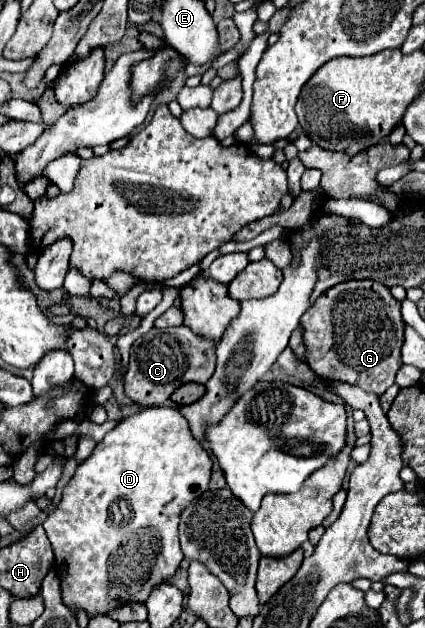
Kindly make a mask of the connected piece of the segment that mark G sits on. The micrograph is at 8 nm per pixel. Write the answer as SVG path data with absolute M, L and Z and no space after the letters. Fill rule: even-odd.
M354 280L336 284L334 288L328 288L300 318L300 326L304 328L304 346L306 346L306 362L308 366L320 374L322 378L346 382L352 386L358 386L372 394L384 394L392 384L394 376L402 366L400 348L404 342L404 320L400 314L400 302L390 294L390 288L380 282L368 282L358 284Z

